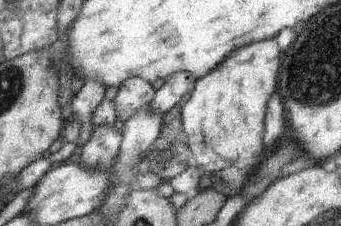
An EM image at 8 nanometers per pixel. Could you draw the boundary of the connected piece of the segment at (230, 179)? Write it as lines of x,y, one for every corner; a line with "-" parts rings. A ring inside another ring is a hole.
275,38
253,42
235,50
213,71
195,82
189,101
182,105
181,131
192,153
191,164
196,167
200,176
209,175
212,181
211,188
223,194
227,199
242,191
243,183
258,168
265,153
262,140
264,117
268,101
277,91
280,53

